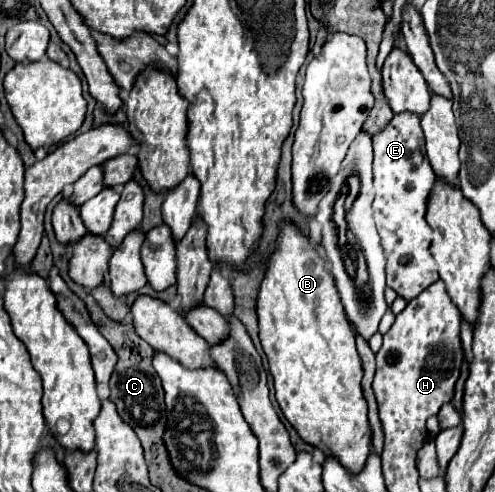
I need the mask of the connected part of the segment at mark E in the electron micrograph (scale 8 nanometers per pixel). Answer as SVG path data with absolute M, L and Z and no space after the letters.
M411 111L395 113L387 127L373 135L373 149L373 219L387 255L387 285L395 289L397 295L411 301L439 279L435 261L429 253L431 229L425 221L427 197L435 175L425 153L425 137L421 133L419 115Z

